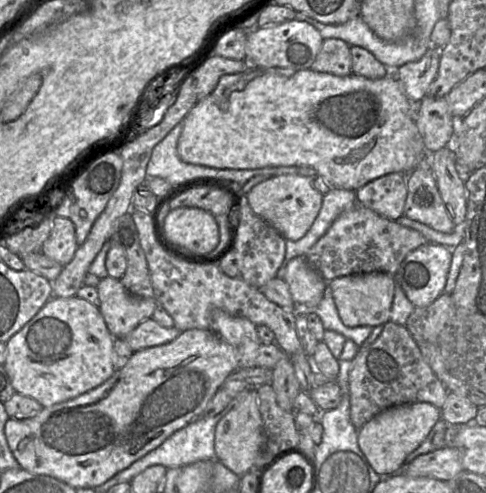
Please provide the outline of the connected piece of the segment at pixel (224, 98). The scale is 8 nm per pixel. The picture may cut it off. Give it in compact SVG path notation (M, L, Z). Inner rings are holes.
M251 67L245 72L227 74L220 78L216 88L206 98L199 100L183 119L183 130L177 144L180 159L188 164L215 169L260 169L281 166L308 166L314 168L332 187L357 191L367 183L394 172L409 174L426 155L426 147L415 121L415 105L408 99L393 74L380 79L369 79L356 74L335 76L311 69L284 70Z

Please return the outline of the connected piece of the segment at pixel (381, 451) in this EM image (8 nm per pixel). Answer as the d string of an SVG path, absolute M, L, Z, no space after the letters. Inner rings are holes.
M427 402L392 406L359 429L358 444L375 472L388 477L402 469L406 457L422 444L441 418L441 410Z

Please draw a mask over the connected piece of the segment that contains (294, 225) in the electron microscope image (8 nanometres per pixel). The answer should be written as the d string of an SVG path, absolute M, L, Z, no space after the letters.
M286 174L271 177L255 185L246 198L253 212L274 227L286 240L298 241L306 235L318 216L324 195L307 178Z

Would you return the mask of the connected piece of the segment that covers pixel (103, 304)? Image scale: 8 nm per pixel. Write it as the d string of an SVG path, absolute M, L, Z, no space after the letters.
M107 276L97 288L99 310L114 338L124 338L140 323L150 319L158 306L155 298L130 294L120 280Z

